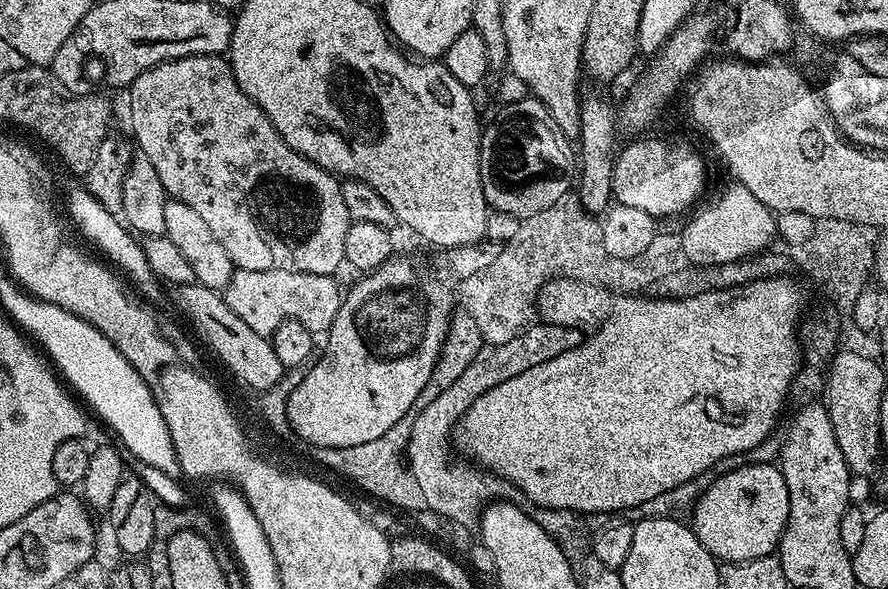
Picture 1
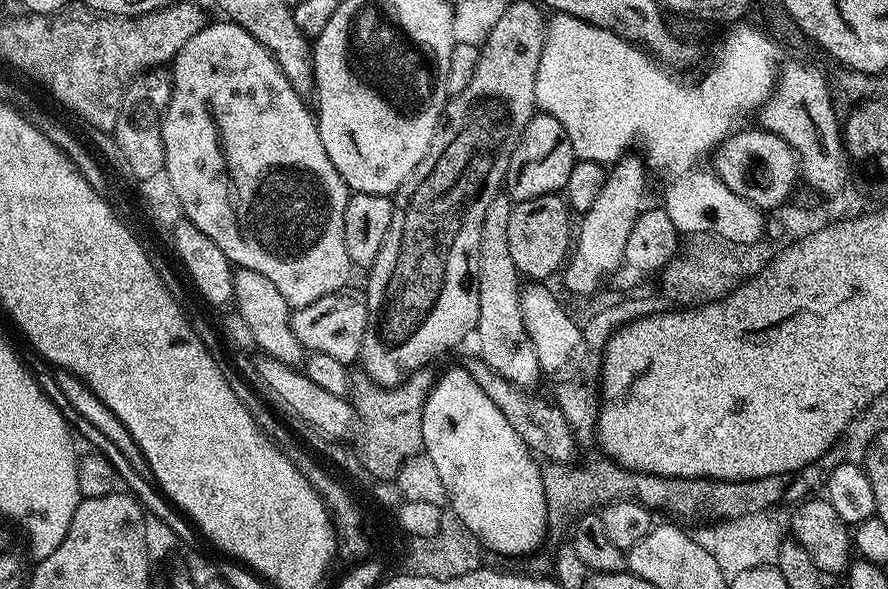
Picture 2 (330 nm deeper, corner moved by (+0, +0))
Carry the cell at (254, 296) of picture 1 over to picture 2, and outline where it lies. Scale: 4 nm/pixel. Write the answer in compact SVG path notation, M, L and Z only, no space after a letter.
M341 290L310 302L310 306L292 312L292 329L298 342L309 353L330 354L338 362L352 366L364 350L364 335L368 325L368 301L353 290Z

